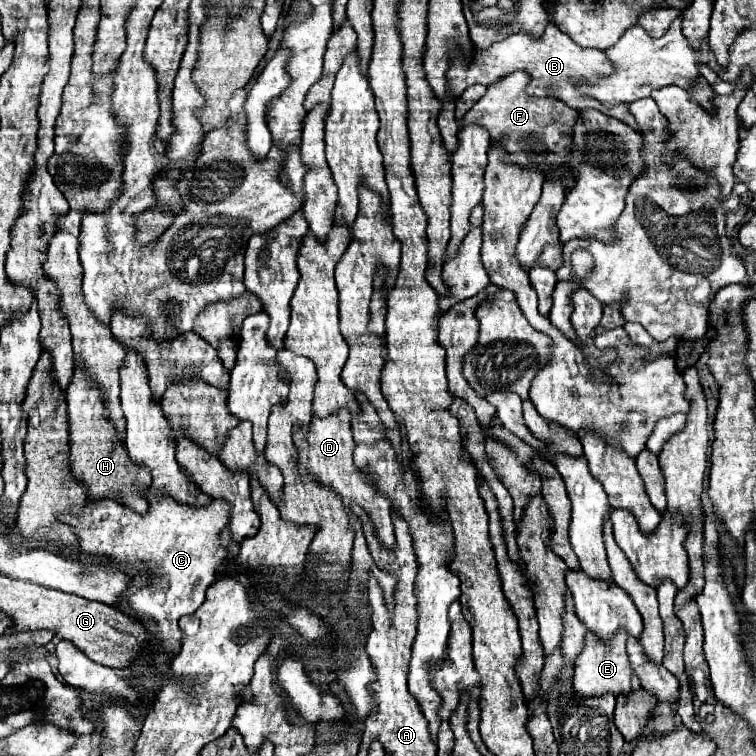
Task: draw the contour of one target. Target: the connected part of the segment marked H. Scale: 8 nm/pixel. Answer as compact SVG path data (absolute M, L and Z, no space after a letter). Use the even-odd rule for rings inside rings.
M74 367L74 379L66 389L66 401L70 417L70 469L88 485L88 497L94 501L110 497L126 503L138 513L146 513L148 501L142 493L150 487L150 471L142 471L142 467L134 467L134 463L130 463L124 443L118 443L114 427L110 427L110 421L106 419L102 391L98 391L98 387L90 387L90 383L86 383L86 375L82 375L78 367Z

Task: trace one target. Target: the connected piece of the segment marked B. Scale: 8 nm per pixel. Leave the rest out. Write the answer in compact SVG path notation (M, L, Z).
M546 25L546 31L542 33L542 39L530 39L530 35L514 33L506 37L504 41L494 43L486 51L474 51L474 59L470 63L462 63L462 55L454 55L454 63L450 63L448 79L450 79L450 97L458 99L470 85L492 85L496 79L514 73L514 71L526 71L530 75L530 93L538 97L554 95L556 99L564 101L572 109L598 109L610 117L616 117L630 125L632 129L638 129L632 113L628 111L628 105L616 105L616 107L602 107L596 99L580 97L576 83L596 83L596 75L608 75L612 73L612 63L600 49L582 49L576 45L566 33L562 33L556 25Z

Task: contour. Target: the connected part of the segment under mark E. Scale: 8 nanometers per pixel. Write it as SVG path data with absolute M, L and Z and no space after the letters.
M618 631L618 635L614 635L614 639L610 639L610 647L606 647L606 643L598 643L598 639L594 639L594 635L586 633L584 637L584 649L580 651L578 659L574 661L576 673L574 673L574 691L584 697L598 697L604 693L630 693L632 691L632 667L626 650L626 631Z

